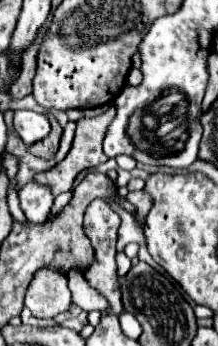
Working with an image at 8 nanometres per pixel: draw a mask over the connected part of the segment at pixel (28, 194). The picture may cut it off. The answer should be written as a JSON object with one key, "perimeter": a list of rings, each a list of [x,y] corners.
{"perimeter":[[[32,180],[24,188],[20,188],[20,204],[30,222],[42,224],[50,214],[54,194],[46,184],[38,184]]]}

